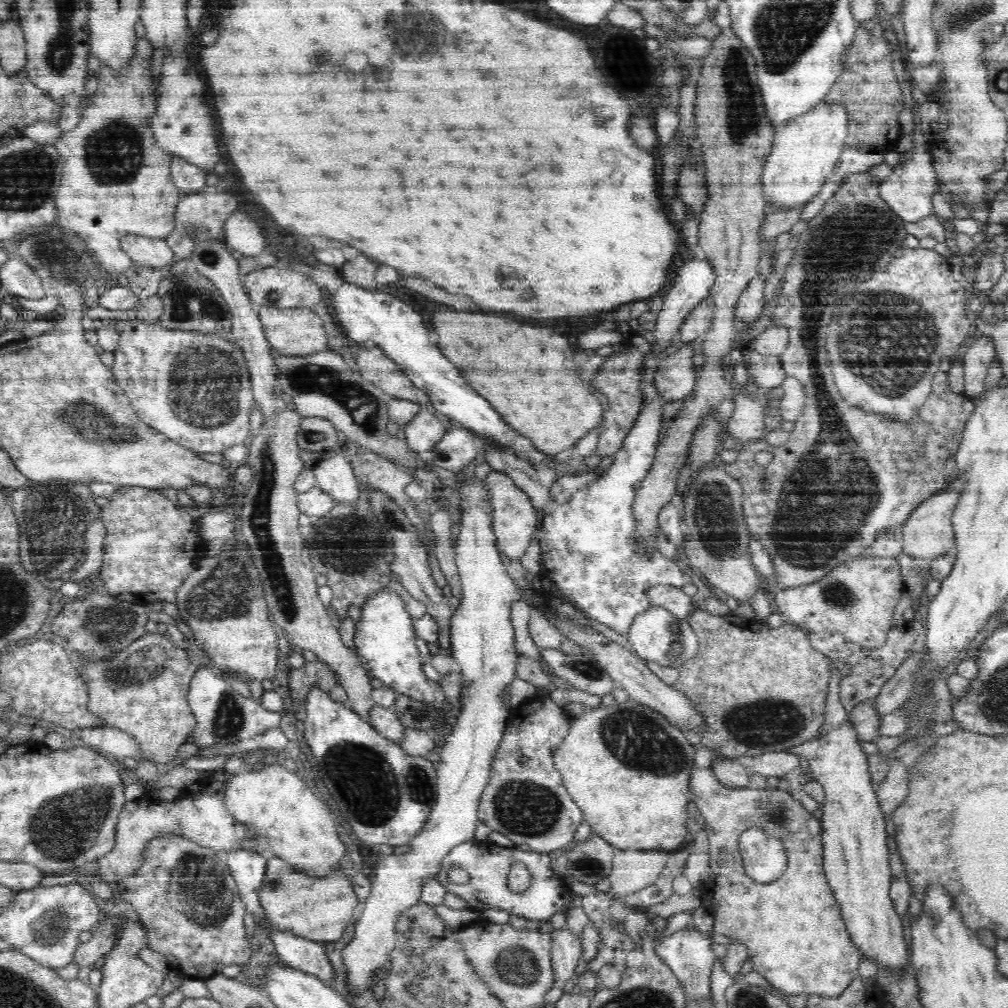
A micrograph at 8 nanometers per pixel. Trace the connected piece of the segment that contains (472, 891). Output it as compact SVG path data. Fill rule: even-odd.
M473 839L452 847L439 862L439 868L437 881L446 887L447 892L464 899L472 910L506 910L506 914L514 914L518 918L559 924L570 910L569 906L573 904L574 890L570 890L570 886L566 885L566 876L554 874L548 853L534 852L530 849L519 850L514 846L502 847L491 844L490 841ZM518 862L524 862L524 866L528 868L533 878L531 886L521 893L510 891L506 882L510 866L518 866ZM452 866L466 870L470 877L469 881L457 884L448 880L448 870Z

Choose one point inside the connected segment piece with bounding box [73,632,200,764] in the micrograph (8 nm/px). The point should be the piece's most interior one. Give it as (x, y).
(142, 689)

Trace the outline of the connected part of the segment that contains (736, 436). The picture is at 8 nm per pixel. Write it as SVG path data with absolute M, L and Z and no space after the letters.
M736 394L733 396L735 409L732 416L724 421L725 436L731 442L740 443L752 442L764 439L766 430L764 427L764 417L768 407L763 406L752 395Z

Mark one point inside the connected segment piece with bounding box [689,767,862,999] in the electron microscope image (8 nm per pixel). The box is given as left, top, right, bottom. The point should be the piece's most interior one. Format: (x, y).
(811, 953)

